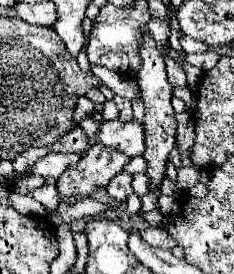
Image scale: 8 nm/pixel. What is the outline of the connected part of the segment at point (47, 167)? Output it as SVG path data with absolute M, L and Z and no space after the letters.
M48 154L46 158L40 158L30 170L30 174L40 174L44 178L58 178L70 164L80 162L82 154Z

